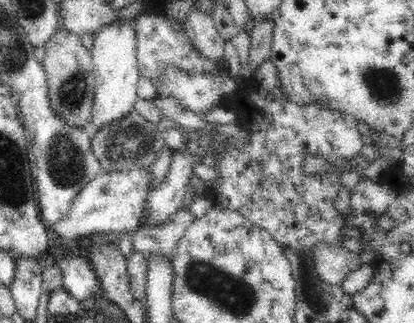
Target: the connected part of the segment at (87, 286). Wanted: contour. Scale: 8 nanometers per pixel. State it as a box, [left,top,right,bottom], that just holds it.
[55,255,101,302]

